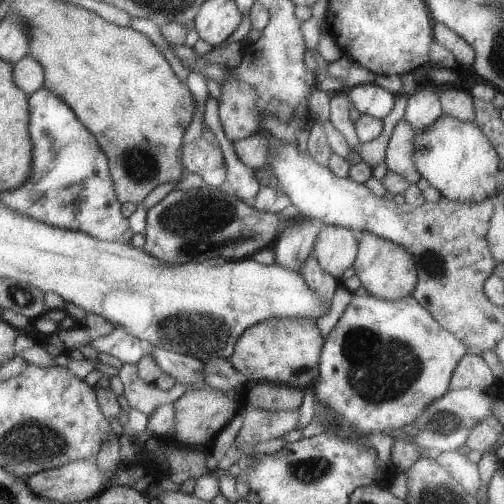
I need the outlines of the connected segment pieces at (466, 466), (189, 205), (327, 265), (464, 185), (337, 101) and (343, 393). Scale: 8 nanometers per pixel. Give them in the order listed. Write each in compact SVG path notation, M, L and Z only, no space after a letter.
M445 451L437 458L437 462L448 470L454 479L472 496L476 497L481 486L479 469L462 452Z
M206 186L205 188L192 188L188 191L182 191L175 189L171 191L164 200L162 200L159 204L156 204L153 208L148 210L147 216L147 224L146 224L146 232L144 232L145 244L143 250L151 256L154 256L160 263L165 263L168 265L177 265L181 266L187 263L207 263L209 259L215 257L223 257L226 261L237 260L245 257L252 257L256 252L263 250L267 247L272 247L276 242L278 236L285 230L287 225L285 224L285 220L289 219L284 216L284 214L279 213L266 213L263 211L258 211L251 204L248 203L246 206L246 202L239 200L236 196L227 194L227 188L213 188L210 186Z
M324 225L317 237L313 256L325 272L343 281L343 274L357 260L359 244L350 229Z
M443 112L429 128L415 131L411 158L420 177L426 179L447 200L478 203L496 194L494 174L501 169L500 160L490 140L475 123L457 120Z
M348 90L330 95L330 122L348 141L351 151L356 151L361 141L356 135L354 121L350 118L350 105L352 102L347 94Z
M354 294L353 300L346 306L344 314L336 327L330 332L330 335L325 339L325 344L322 348L322 353L319 361L319 378L314 383L315 397L318 402L332 408L339 416L350 422L350 425L355 427L360 433L392 433L400 434L400 430L404 425L413 424L416 418L428 405L436 398L445 396L445 393L450 389L452 374L458 365L458 362L470 350L454 335L452 332L443 328L431 315L426 308L423 308L412 295L407 295L399 300L385 300L370 296L357 296Z

